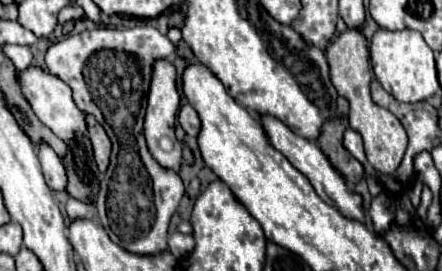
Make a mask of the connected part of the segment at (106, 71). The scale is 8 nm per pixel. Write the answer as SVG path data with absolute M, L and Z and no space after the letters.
M151 26L137 28L95 28L53 44L47 50L47 70L59 76L71 90L79 110L93 114L101 126L107 126L111 138L111 164L95 196L99 222L109 238L135 254L159 254L167 250L169 220L185 194L175 170L163 168L149 152L143 136L145 96L149 90L149 72L155 58L173 56L175 46L167 36Z

